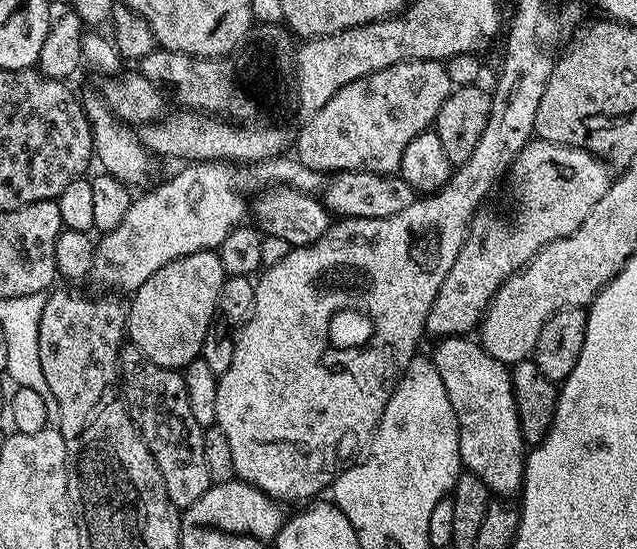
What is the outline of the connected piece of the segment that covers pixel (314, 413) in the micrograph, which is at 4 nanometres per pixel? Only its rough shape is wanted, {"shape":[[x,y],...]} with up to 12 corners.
{"shape":[[534,137],[256,279],[235,475],[313,500],[373,437],[474,214]]}

